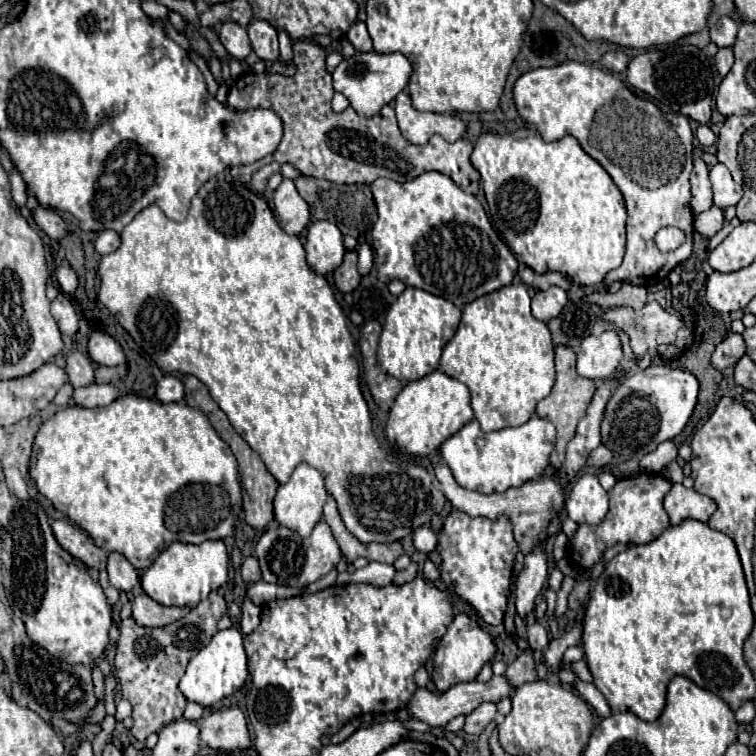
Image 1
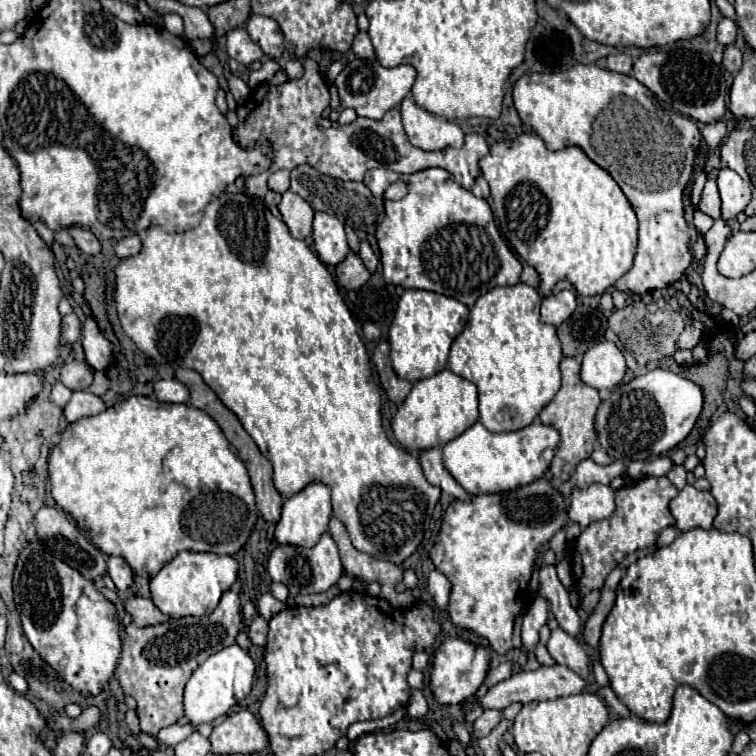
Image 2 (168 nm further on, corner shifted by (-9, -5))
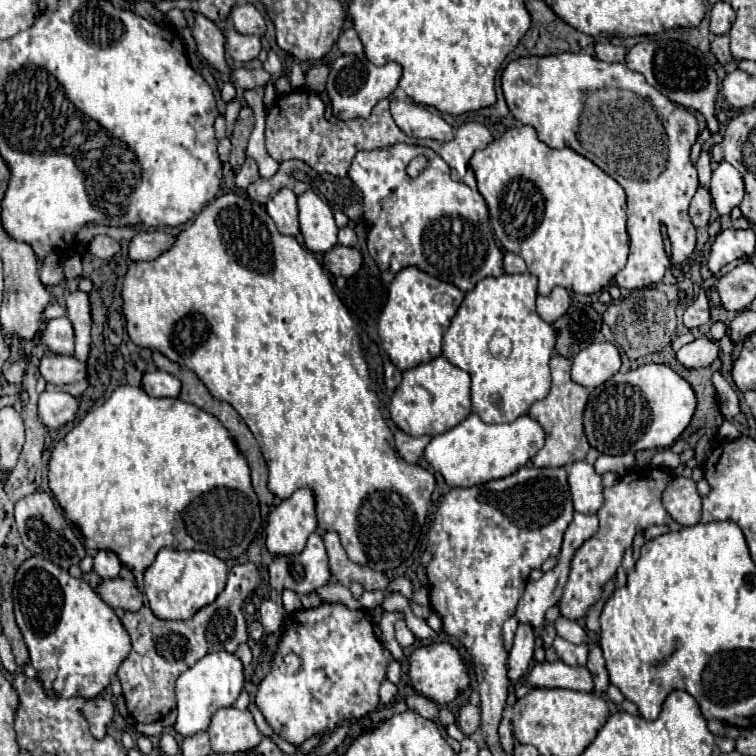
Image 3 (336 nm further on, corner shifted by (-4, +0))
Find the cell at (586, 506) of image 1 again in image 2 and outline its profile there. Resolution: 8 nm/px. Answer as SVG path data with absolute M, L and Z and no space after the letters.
M591 484L585 490L575 490L569 500L569 520L581 528L591 522L607 520L615 512L615 492L611 486Z

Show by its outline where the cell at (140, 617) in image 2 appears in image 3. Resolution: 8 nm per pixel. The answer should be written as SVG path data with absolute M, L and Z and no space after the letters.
M122 577L100 581L96 587L96 593L102 597L102 601L110 603L112 609L120 607L124 611L138 611L144 601L144 597L136 589L136 585Z

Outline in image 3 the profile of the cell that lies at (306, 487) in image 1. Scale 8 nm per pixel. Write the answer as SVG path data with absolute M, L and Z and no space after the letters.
M298 489L290 499L276 505L266 527L270 555L294 555L304 549L308 535L316 531L314 505L316 501L310 489Z

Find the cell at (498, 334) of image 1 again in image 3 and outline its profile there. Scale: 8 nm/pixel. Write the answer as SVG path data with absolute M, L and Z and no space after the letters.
M530 273L482 279L472 291L466 293L458 313L452 319L452 329L444 333L442 355L471 378L471 402L474 413L480 415L486 423L510 423L520 415L528 413L534 401L540 401L550 391L550 371L548 361L554 351L556 333L552 325L542 321L536 313L536 277Z

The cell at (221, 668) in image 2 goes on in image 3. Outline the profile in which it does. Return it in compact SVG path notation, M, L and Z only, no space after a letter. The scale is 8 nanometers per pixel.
M218 651L196 661L188 671L184 671L176 681L176 699L178 699L178 717L174 729L182 737L192 737L208 729L212 715L222 707L232 707L244 689L244 669L236 655Z

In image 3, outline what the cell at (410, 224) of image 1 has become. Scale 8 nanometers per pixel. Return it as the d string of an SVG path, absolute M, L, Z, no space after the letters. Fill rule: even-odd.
M396 143L374 151L358 151L348 177L362 191L368 251L380 269L396 273L400 267L416 265L464 293L472 291L480 279L504 273L502 251L490 231L482 195L460 181L452 181L450 167L430 147ZM420 153L428 155L430 165L418 177L408 177L406 167Z

